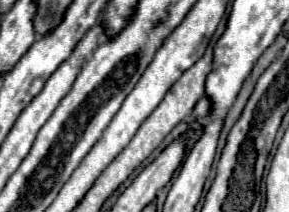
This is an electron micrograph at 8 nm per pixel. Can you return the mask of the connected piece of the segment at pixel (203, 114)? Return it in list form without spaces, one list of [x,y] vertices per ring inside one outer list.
[[[203,95],[203,97],[197,101],[195,109],[193,109],[193,117],[203,121],[203,119],[207,119],[209,111],[211,111],[211,101],[209,101],[209,97],[207,97],[207,95]]]

